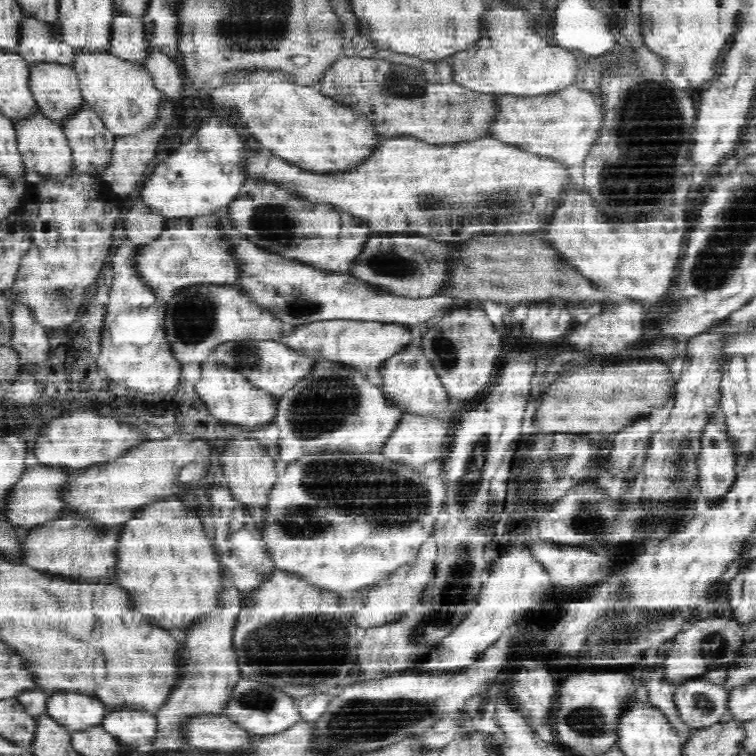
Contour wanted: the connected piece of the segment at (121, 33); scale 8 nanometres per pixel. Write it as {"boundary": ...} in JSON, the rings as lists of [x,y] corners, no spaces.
{"boundary":[[[117,13],[114,18],[114,36],[110,52],[124,62],[144,67],[153,46],[146,36],[143,18],[128,17]]]}

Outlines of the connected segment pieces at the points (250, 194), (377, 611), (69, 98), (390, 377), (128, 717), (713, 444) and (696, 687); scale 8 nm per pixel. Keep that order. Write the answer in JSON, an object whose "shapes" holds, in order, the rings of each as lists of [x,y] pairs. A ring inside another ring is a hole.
{"shapes":[[[[247,178],[236,200],[229,206],[234,226],[252,236],[252,244],[314,267],[338,270],[338,273],[349,273],[354,269],[370,238],[370,228],[360,216],[336,210],[330,202],[306,200],[296,189],[278,184],[276,180]]],[[[416,560],[414,568],[408,572],[402,584],[388,584],[382,588],[374,588],[370,592],[370,602],[362,614],[358,612],[356,621],[367,629],[380,624],[398,620],[404,612],[420,605],[430,582],[434,580],[436,567],[432,562]]],[[[32,66],[30,78],[30,89],[38,101],[39,112],[47,120],[63,126],[84,108],[84,95],[72,66]]],[[[419,343],[408,345],[402,351],[390,355],[374,371],[380,372],[381,389],[406,413],[432,415],[444,412],[448,407],[446,389]]],[[[121,709],[108,712],[101,725],[116,736],[120,744],[136,752],[138,746],[150,742],[157,721],[154,714]]],[[[710,424],[710,430],[704,430],[702,446],[702,466],[700,480],[702,480],[702,494],[708,498],[710,505],[723,502],[726,494],[732,491],[738,477],[734,468],[734,454],[730,454],[730,441],[727,440],[726,428]]],[[[703,676],[686,682],[686,685],[675,689],[675,706],[678,706],[682,719],[695,730],[711,727],[724,720],[730,708],[731,689],[711,682]]]]}

